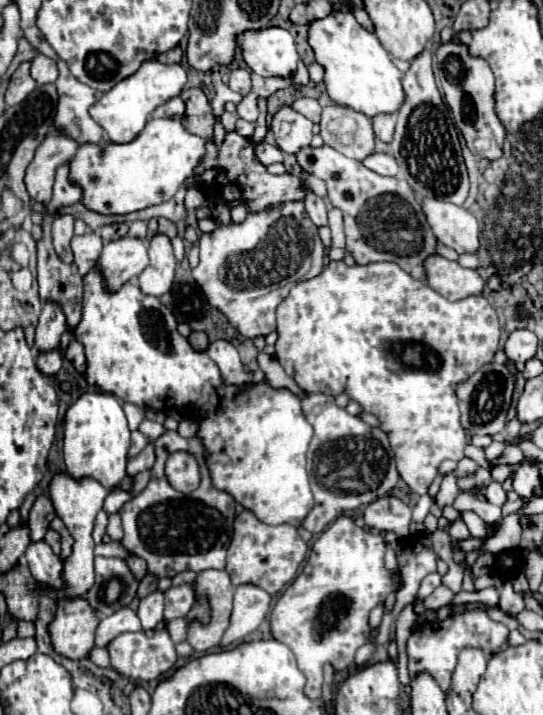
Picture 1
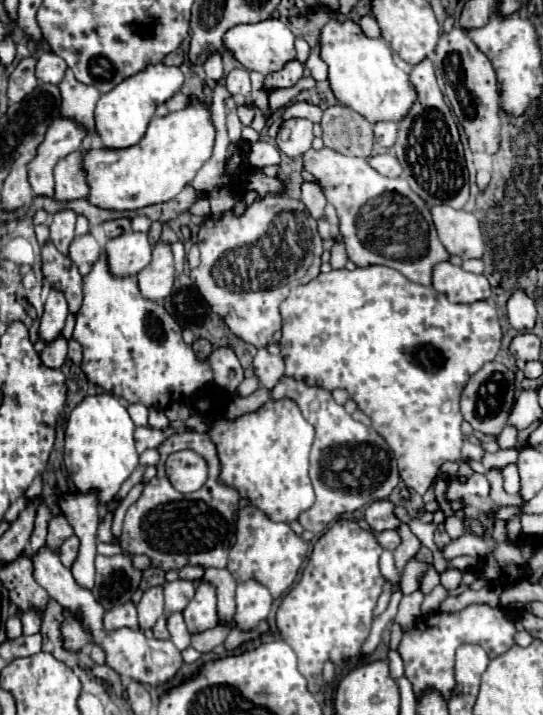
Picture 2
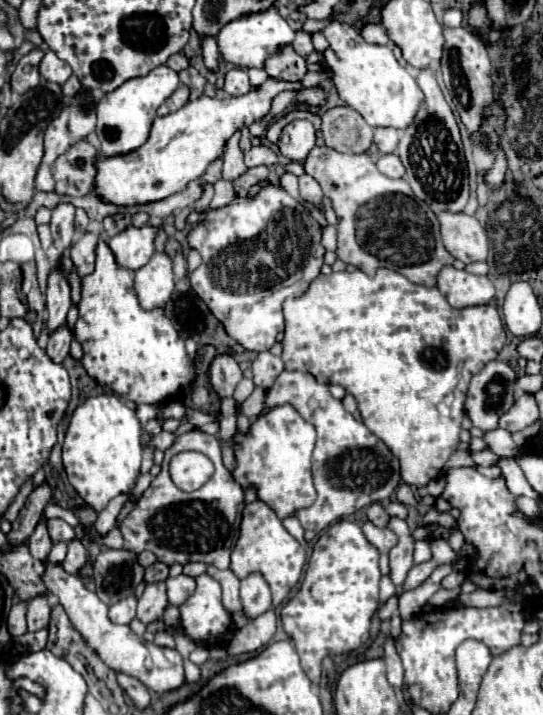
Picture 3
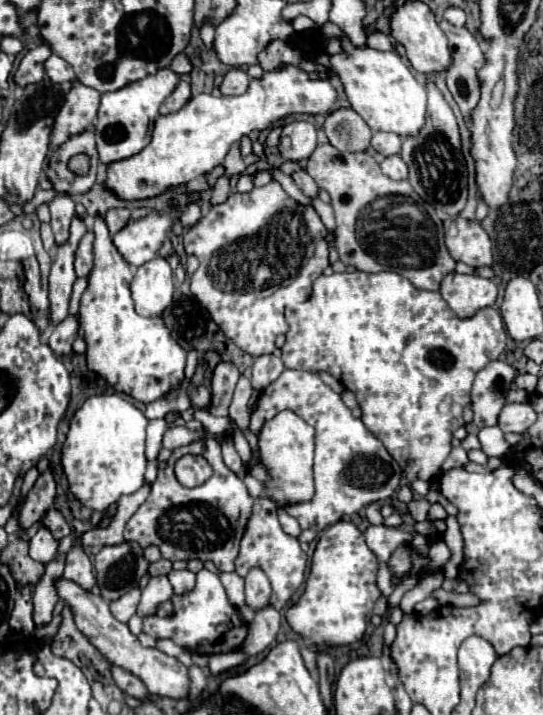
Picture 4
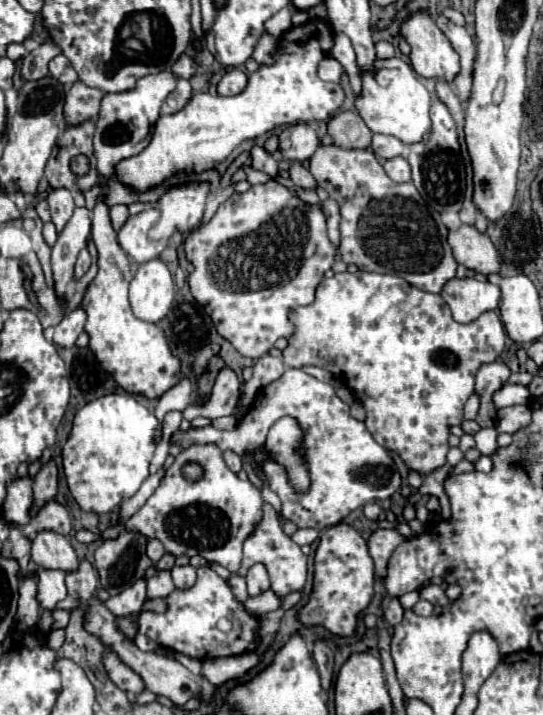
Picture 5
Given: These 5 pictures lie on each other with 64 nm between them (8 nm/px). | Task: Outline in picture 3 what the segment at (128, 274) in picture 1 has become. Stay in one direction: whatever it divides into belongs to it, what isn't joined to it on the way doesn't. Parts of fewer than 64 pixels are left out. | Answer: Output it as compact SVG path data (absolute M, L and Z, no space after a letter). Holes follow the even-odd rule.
M128 226L124 232L110 238L108 246L114 254L116 264L126 270L138 270L146 266L154 254L154 236L156 226L144 226L144 228Z

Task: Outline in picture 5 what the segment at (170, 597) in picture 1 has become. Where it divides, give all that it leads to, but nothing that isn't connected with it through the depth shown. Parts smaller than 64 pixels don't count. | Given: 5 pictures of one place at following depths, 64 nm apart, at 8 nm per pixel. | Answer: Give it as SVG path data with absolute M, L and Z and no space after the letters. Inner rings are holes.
M188 564L188 566L174 566L170 570L172 574L172 580L174 580L174 586L184 590L184 588L192 588L194 582L196 582L196 570Z

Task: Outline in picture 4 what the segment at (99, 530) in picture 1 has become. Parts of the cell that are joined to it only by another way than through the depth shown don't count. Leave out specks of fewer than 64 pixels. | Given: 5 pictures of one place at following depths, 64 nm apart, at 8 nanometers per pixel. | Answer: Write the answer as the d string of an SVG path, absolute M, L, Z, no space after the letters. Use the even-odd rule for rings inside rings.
M118 394L88 398L74 414L66 442L62 446L62 468L72 494L86 500L92 510L104 510L124 494L132 494L144 484L148 418L130 400Z

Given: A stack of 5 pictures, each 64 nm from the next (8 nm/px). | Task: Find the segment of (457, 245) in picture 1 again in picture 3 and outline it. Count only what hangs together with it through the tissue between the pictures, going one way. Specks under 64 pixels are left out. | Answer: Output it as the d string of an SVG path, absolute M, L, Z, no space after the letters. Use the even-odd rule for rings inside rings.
M440 212L436 214L440 222L440 234L444 248L464 264L486 260L488 256L488 236L484 226L464 212Z

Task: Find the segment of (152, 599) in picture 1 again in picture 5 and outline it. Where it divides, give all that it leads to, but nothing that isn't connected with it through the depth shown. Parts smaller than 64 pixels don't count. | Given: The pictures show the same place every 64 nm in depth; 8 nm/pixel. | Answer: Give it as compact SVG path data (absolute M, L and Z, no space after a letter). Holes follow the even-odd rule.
M156 572L148 584L146 584L146 600L152 598L166 598L176 586L172 584L172 576L170 572Z

